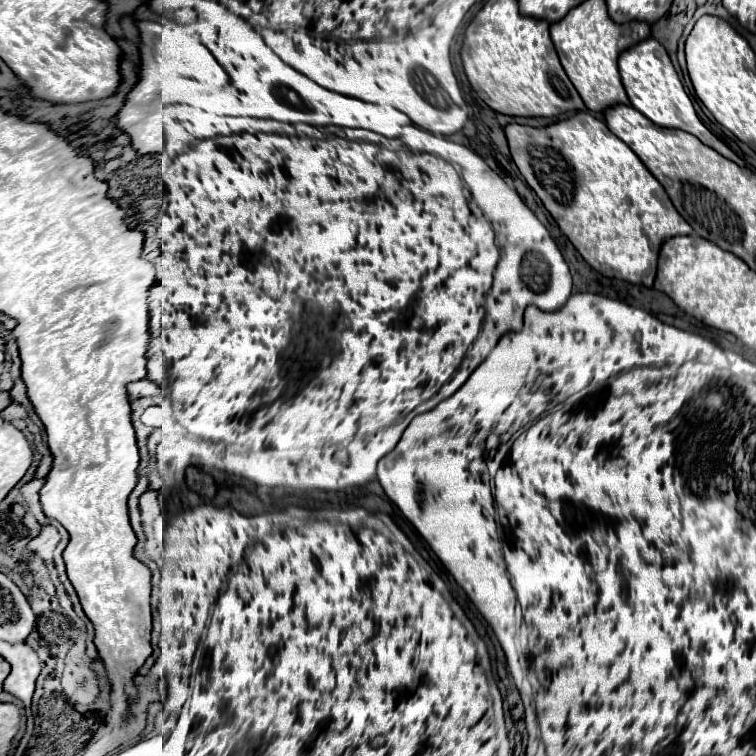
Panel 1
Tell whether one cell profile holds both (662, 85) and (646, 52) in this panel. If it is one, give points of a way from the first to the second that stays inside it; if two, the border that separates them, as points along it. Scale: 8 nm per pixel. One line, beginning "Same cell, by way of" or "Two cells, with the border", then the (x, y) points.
Same cell, by way of (655, 67)

